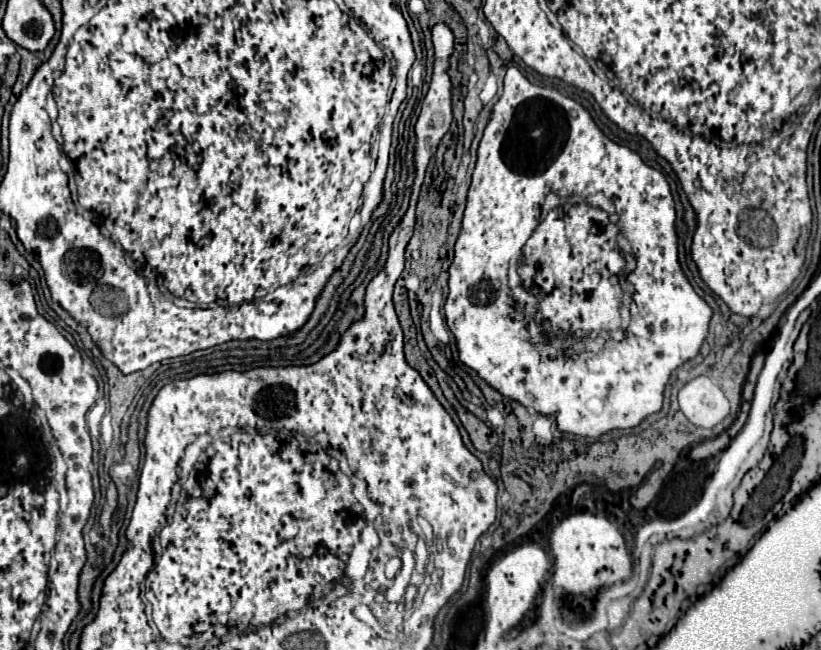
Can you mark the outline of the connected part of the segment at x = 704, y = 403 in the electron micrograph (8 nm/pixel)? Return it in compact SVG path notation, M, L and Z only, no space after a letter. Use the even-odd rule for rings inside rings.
M698 376L684 384L678 392L678 404L682 414L702 428L716 426L730 412L728 398L708 376Z

